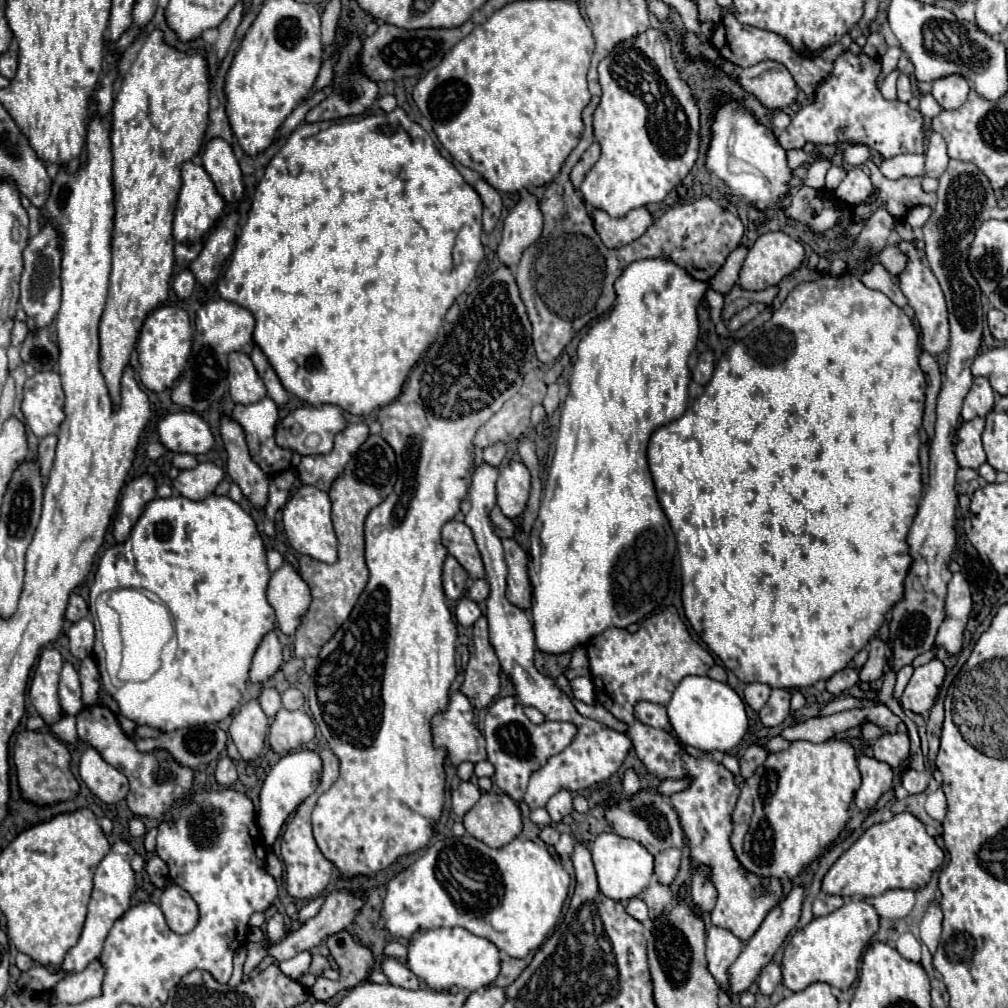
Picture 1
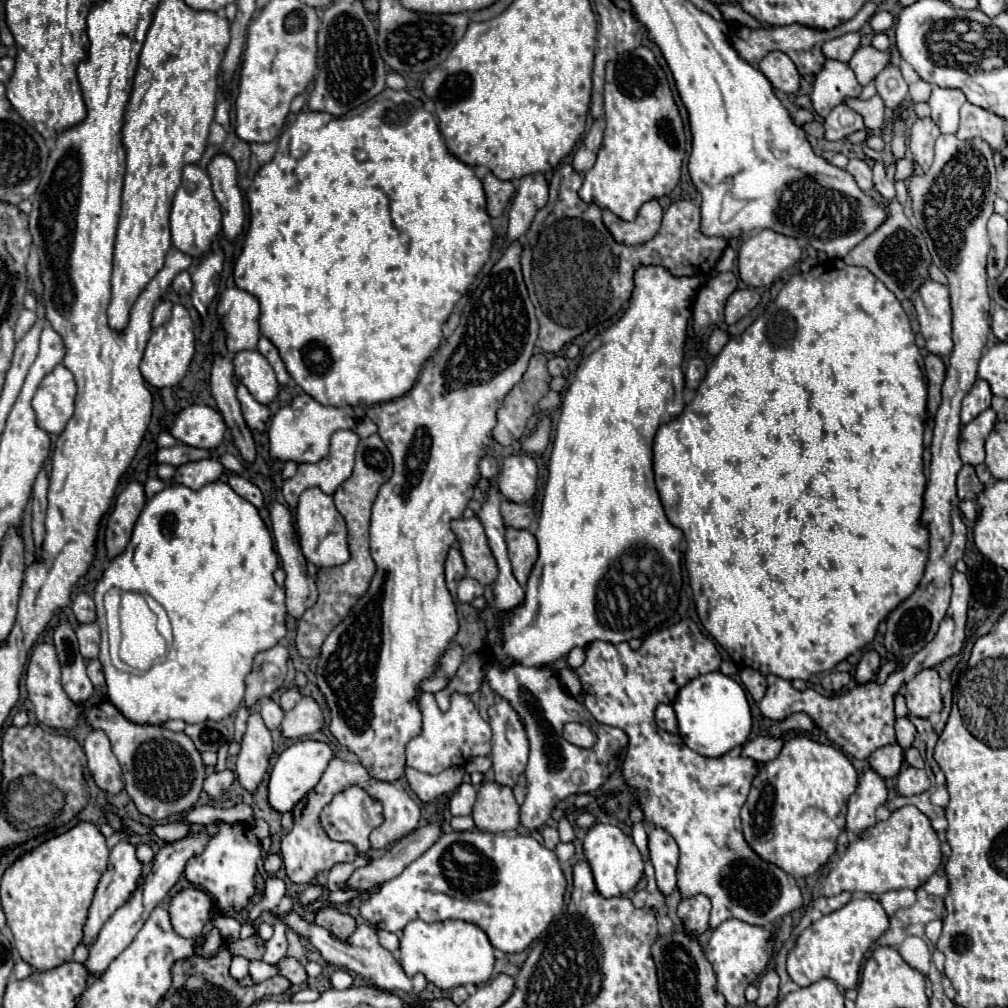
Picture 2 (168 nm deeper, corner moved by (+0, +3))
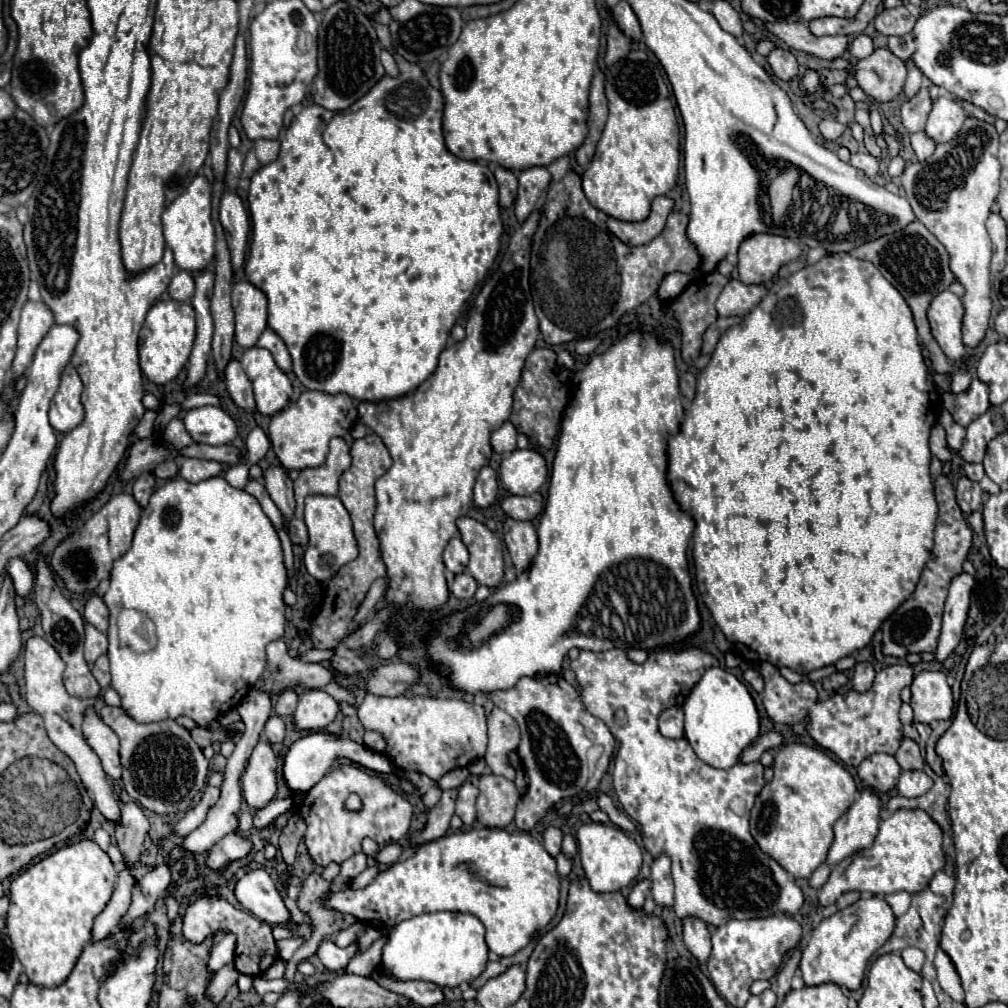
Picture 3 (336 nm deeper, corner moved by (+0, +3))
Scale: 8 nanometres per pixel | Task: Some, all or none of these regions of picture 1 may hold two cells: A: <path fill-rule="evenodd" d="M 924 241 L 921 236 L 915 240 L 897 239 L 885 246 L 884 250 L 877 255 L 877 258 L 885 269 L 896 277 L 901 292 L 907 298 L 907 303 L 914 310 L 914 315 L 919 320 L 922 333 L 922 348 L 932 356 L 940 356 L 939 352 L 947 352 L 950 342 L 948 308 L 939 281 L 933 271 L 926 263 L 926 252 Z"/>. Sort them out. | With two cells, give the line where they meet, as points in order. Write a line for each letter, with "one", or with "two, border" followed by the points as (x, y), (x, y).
A: two, border (895, 241), (896, 247), (907, 259), (904, 267), (895, 276)

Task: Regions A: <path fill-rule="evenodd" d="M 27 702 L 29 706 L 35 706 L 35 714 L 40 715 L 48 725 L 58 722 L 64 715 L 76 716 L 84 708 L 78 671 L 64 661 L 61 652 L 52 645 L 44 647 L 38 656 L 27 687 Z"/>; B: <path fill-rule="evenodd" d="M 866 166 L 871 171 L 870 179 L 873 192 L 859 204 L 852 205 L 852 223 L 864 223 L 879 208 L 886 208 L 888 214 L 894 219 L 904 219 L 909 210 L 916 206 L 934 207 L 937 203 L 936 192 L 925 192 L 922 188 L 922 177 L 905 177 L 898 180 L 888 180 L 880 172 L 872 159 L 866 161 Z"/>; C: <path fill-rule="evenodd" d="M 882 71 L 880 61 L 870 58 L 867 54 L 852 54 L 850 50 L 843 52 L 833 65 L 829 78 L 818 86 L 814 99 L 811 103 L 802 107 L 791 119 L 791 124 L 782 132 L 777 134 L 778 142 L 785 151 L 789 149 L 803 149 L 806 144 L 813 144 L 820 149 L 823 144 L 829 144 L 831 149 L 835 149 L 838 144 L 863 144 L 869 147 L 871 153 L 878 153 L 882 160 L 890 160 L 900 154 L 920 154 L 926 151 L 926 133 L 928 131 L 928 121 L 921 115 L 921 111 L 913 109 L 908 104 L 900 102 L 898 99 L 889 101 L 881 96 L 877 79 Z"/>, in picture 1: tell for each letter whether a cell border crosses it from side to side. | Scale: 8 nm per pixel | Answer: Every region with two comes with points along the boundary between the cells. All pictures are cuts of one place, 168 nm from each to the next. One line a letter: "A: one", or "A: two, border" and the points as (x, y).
A: two, border (64, 661), (57, 687), (58, 703), (64, 714)
B: one
C: one

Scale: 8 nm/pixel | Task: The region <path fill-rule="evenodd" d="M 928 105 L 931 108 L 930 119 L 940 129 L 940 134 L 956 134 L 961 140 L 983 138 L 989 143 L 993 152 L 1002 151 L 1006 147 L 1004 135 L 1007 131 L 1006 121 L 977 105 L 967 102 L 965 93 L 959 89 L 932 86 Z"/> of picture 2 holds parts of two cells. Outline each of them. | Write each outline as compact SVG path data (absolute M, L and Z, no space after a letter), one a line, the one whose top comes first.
M932 86L930 96L930 119L939 127L940 134L957 134L960 127L960 110L967 102L965 93L959 89Z
M965 102L960 110L960 127L956 137L961 140L983 138L989 143L993 152L1006 147L1004 135L1007 131L1006 121L977 105Z

